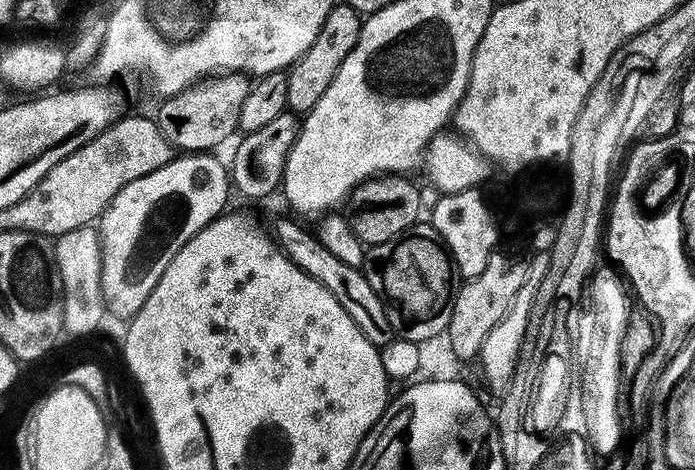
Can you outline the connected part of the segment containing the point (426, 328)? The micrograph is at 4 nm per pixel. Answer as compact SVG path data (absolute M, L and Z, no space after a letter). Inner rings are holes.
M417 222L405 230L401 236L390 242L382 242L378 252L384 256L372 256L366 267L366 277L370 286L374 286L374 294L384 300L386 318L390 318L393 333L401 340L425 342L435 336L443 337L448 331L450 314L454 314L454 298L458 287L456 261L448 251L448 244L433 228L431 223Z

